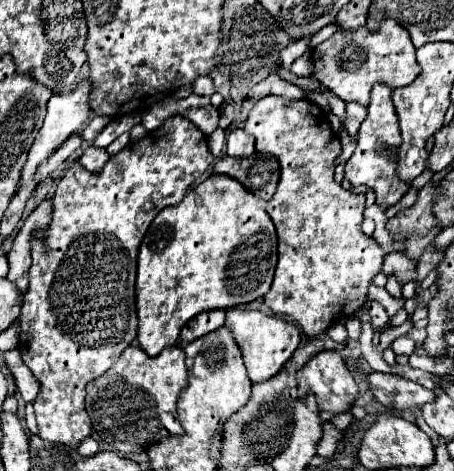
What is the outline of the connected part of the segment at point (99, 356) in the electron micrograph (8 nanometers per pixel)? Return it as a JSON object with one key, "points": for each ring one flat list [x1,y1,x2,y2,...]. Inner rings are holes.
{"points":[[173,115,147,137,111,155,101,173,89,173,75,163,59,181,53,197,53,221,45,239,33,239,29,289,19,319,19,351,23,363,41,383,41,391,33,403,41,439,77,449,91,435,91,419,85,411,85,385,111,369,119,353,137,337,135,275,139,245,157,213,173,203,181,203,187,189,195,185,213,161,215,157,207,147,205,135,183,115]]}

